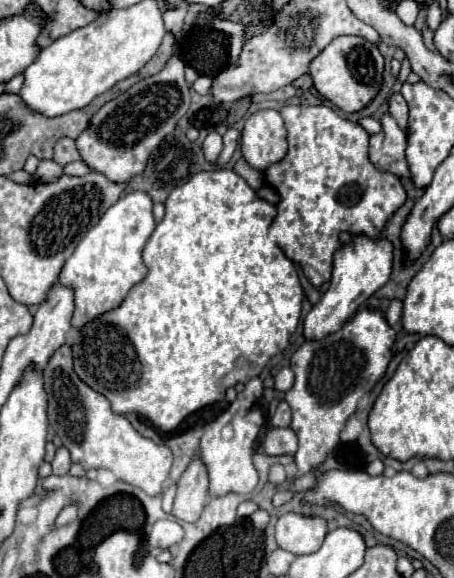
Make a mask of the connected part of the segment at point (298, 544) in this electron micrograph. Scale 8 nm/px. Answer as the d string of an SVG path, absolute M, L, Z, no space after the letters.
M285 514L275 526L279 548L299 554L311 554L319 550L327 534L327 522L323 518L307 518L299 514Z

